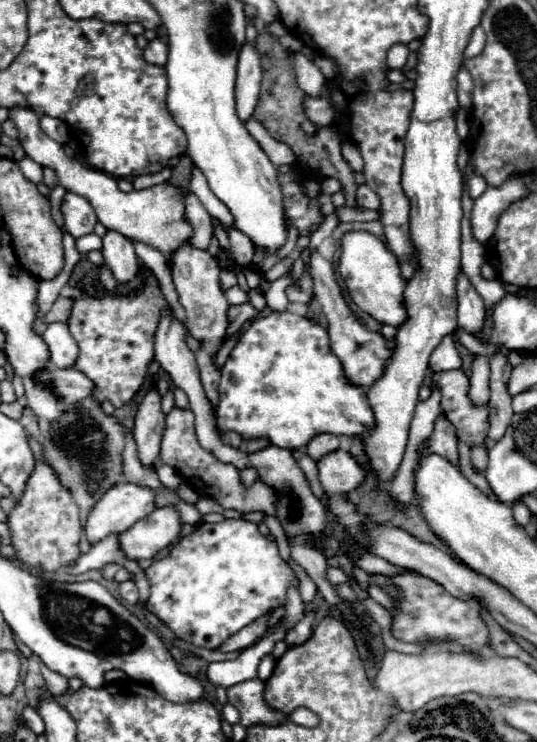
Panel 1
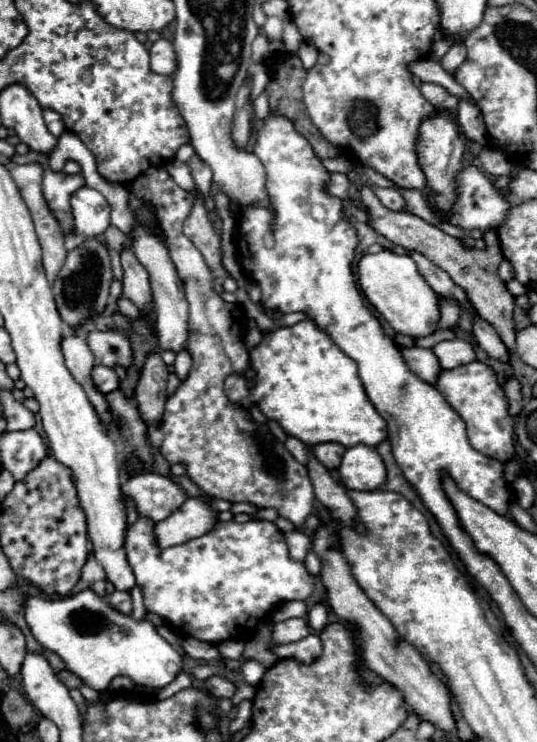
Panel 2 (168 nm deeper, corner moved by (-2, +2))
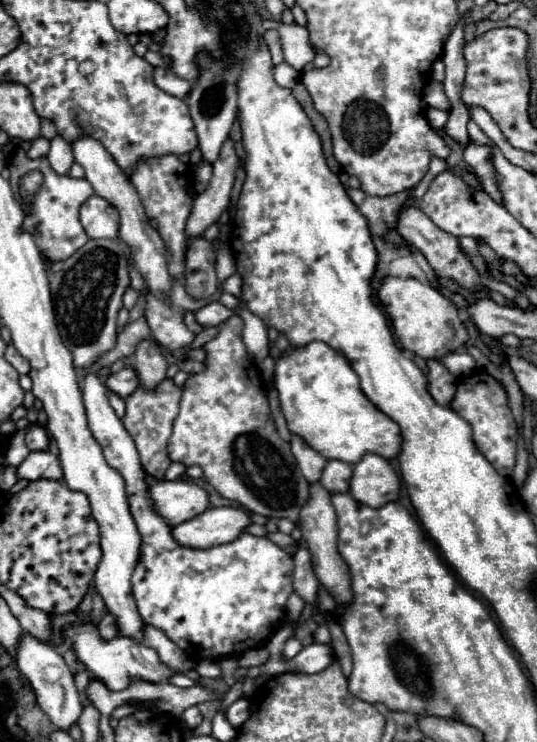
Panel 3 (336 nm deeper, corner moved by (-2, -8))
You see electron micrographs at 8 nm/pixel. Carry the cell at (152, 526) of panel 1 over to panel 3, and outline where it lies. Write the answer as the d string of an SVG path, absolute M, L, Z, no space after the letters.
M209 507L193 519L175 525L171 535L181 547L209 549L237 539L237 535L241 535L249 523L249 515L243 509Z

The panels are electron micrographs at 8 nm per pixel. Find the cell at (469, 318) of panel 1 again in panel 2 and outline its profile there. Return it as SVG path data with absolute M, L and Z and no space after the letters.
M483 319L475 321L473 323L473 335L479 343L479 347L493 359L497 361L503 361L503 363L509 363L509 351L505 347L505 343L501 341L501 337L497 335L497 331Z

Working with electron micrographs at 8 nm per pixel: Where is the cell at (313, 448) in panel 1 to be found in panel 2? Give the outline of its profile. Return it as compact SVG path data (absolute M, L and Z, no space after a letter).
M321 443L313 447L315 457L329 469L337 469L341 463L341 457L345 453L345 447L339 443Z

